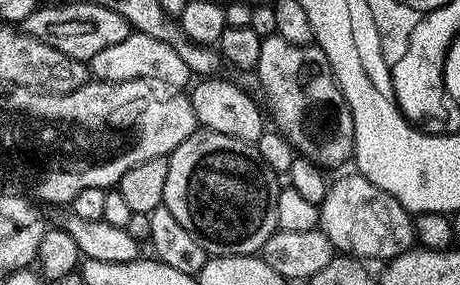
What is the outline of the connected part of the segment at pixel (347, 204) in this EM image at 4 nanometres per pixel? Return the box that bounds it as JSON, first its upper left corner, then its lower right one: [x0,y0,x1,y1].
[322,174,384,258]

